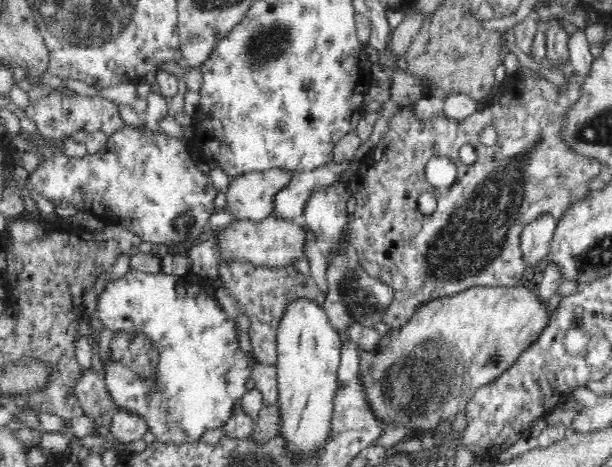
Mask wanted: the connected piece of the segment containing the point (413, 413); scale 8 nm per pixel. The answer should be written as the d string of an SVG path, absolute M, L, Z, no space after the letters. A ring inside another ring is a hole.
M529 279L526 286L524 286L524 280L515 285L476 285L453 296L432 300L430 303L424 304L422 307L418 308L415 315L410 319L410 322L407 322L404 326L392 328L390 334L382 336L382 346L380 346L380 350L376 350L376 352L359 352L361 374L363 374L363 382L365 382L364 389L366 389L366 393L368 393L366 397L368 397L370 409L372 409L378 417L384 417L384 419L390 420L394 425L413 425L416 434L420 434L424 429L432 430L436 428L440 421L448 420L450 417L453 418L459 411L464 411L465 404L470 400L477 389L487 384L494 383L496 380L500 379L500 376L504 375L504 372L512 369L512 366L519 362L518 358L520 358L524 352L527 352L532 344L538 342L538 338L540 338L540 336L544 334L544 330L550 326L550 320L552 320L550 306L548 306L546 302L542 302L542 296L538 296L536 290L530 288Z

